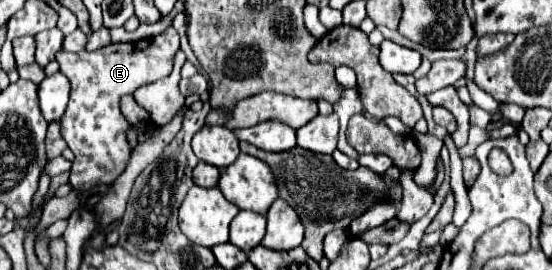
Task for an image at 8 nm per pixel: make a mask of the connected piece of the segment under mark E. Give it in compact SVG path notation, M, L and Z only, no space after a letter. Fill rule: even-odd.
M170 26L150 40L138 40L136 44L108 44L96 52L64 52L56 54L60 62L60 72L68 76L72 84L70 102L62 116L62 136L68 148L74 152L70 168L70 184L74 190L90 190L98 184L110 184L116 174L124 170L130 158L130 144L126 140L126 130L130 124L120 112L120 98L124 94L134 94L140 86L152 84L172 72L174 54L180 50L178 32Z

